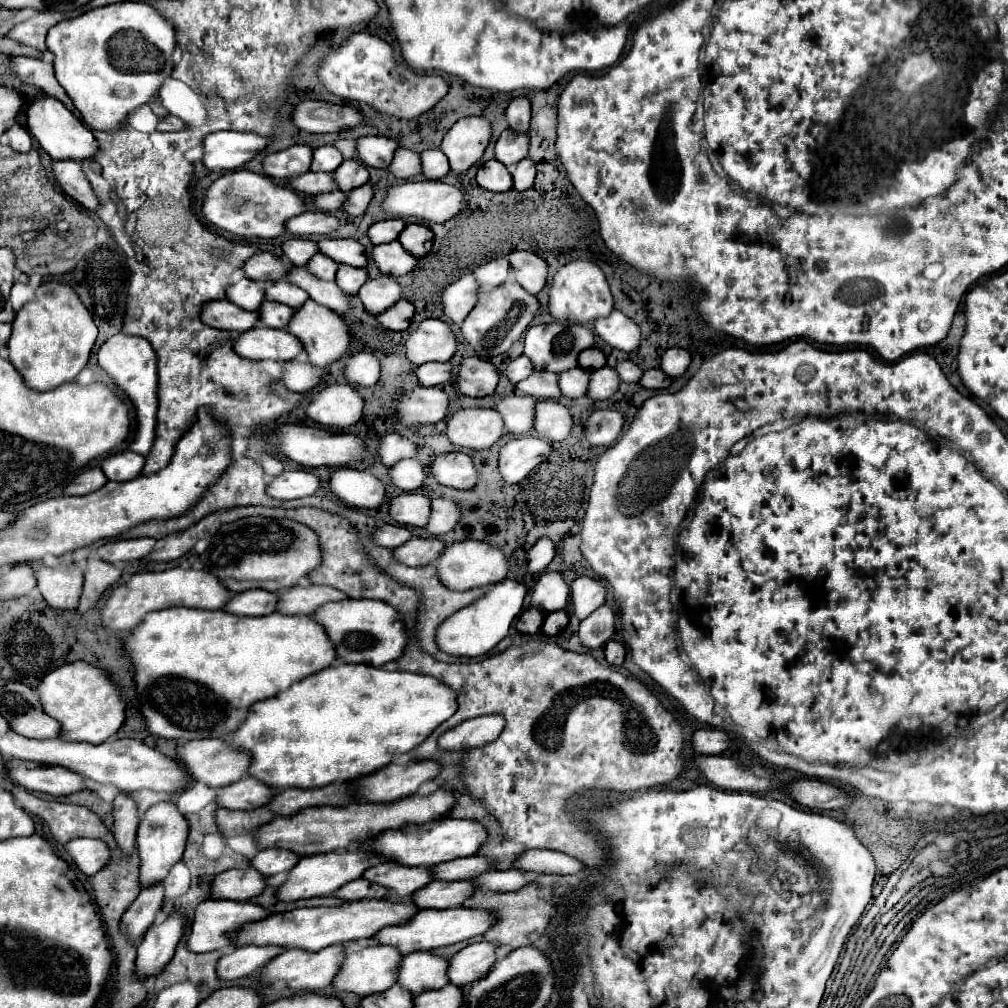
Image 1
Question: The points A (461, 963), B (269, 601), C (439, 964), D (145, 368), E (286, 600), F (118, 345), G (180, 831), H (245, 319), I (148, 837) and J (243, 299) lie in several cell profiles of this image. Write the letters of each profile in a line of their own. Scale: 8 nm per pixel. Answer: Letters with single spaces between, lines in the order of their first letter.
A
B
C
D F
E
G I
H
J

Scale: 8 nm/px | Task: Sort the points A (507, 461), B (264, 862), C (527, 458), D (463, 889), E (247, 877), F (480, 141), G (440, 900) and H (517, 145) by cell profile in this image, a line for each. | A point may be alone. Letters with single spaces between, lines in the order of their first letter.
A C
B
D G
E
F
H

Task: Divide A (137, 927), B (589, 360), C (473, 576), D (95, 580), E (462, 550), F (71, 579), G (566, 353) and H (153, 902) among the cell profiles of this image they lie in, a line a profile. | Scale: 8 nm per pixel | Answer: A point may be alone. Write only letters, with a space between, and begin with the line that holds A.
A H
B
C E
D
F
G

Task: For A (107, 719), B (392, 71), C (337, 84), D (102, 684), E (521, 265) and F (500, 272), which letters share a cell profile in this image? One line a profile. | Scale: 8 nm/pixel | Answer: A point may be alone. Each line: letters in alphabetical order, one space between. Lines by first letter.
A D
B C
E
F

